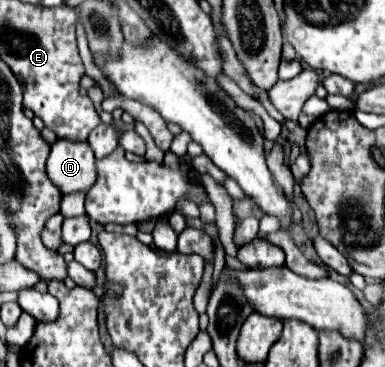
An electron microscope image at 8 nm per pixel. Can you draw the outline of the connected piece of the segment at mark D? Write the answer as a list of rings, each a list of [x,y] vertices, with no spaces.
[[[58,138],[52,144],[46,172],[62,194],[88,192],[96,180],[94,152],[90,144]]]

